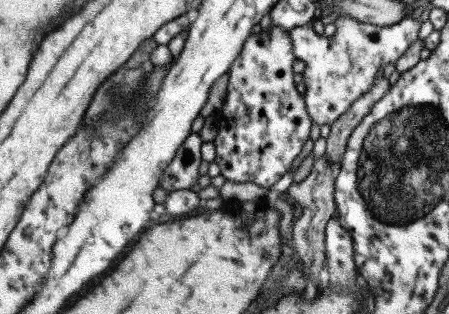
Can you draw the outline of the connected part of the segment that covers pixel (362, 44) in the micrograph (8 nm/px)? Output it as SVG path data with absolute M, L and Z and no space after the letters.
M341 16L337 31L331 38L325 38L312 30L311 25L293 27L289 31L295 59L304 62L302 72L302 94L307 114L316 125L331 125L344 113L352 101L357 100L380 75L383 65L392 63L416 40L421 21L409 16L398 23L379 26L362 23L350 17Z

